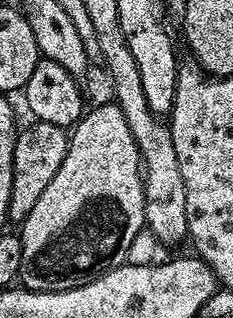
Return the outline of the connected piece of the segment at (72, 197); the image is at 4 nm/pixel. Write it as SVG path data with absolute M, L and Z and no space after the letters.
M108 102L101 103L98 107L90 106L82 114L77 126L72 128L69 135L69 148L63 157L63 165L59 165L59 170L55 172L55 177L51 177L47 189L43 189L43 194L40 195L38 203L35 204L35 209L31 209L31 213L27 213L24 223L20 224L19 234L23 245L23 265L19 279L28 291L66 291L67 289L82 287L95 281L100 275L106 275L114 267L122 266L128 260L131 241L135 241L137 234L145 227L145 180L141 166L141 154L135 145L135 137L131 137L131 129L127 129L127 117L123 117L116 102Z

